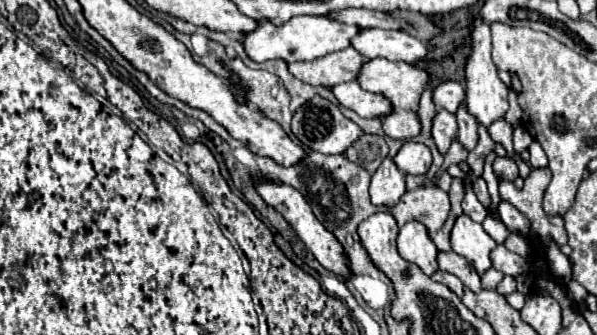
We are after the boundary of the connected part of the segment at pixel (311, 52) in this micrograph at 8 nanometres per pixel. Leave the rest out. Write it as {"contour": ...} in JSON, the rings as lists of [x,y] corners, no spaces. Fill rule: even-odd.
{"contour":[[[298,16],[286,22],[284,26],[274,26],[272,22],[264,22],[254,32],[244,34],[242,44],[246,48],[246,54],[254,62],[266,62],[266,60],[276,60],[276,58],[284,62],[304,62],[304,60],[316,60],[326,54],[348,48],[352,38],[358,32],[360,32],[358,26],[334,22],[326,16]]]}

